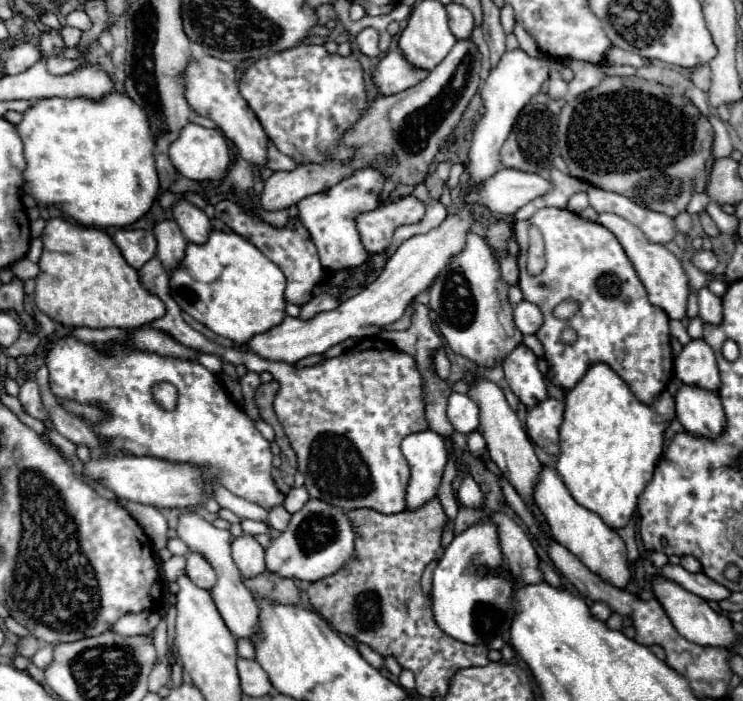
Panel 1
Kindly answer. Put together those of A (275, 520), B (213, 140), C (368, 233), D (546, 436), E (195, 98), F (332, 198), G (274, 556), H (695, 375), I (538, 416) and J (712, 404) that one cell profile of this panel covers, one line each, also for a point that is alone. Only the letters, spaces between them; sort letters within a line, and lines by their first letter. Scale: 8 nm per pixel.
A
B
C
D I
E
F
G
H
J

